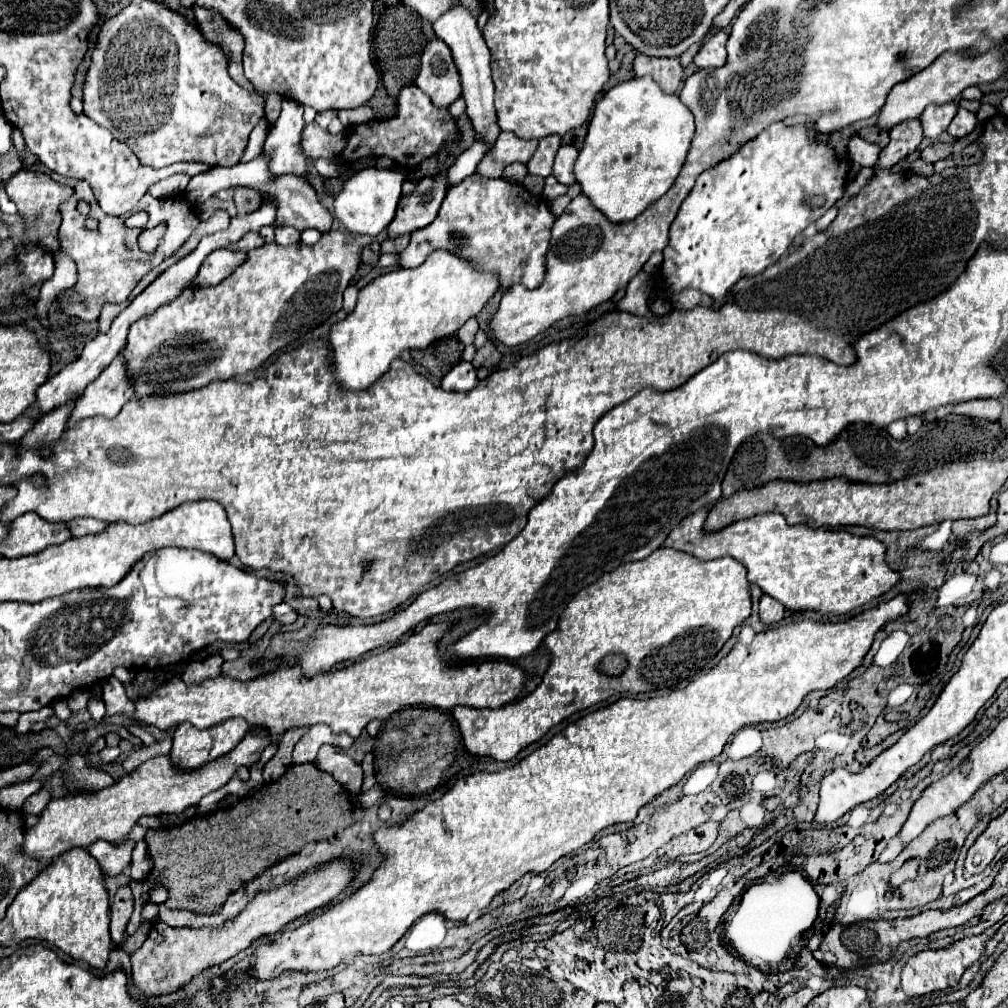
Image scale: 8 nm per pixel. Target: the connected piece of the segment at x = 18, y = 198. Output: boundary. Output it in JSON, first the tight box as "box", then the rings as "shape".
{"box":[5,170,73,250],"shape":[[[19,170],[7,184],[5,184],[7,196],[17,204],[19,214],[25,220],[27,226],[27,236],[29,236],[29,246],[43,246],[49,250],[57,248],[57,230],[61,226],[61,214],[57,206],[73,194],[71,186],[57,184],[51,176],[47,174],[35,174],[31,170]]]}

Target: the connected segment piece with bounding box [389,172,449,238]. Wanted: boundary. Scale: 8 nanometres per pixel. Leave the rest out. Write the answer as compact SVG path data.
M445 172L421 178L419 182L407 180L403 184L403 194L399 200L395 222L391 222L389 226L389 236L395 238L425 228L437 216L447 190L449 182Z

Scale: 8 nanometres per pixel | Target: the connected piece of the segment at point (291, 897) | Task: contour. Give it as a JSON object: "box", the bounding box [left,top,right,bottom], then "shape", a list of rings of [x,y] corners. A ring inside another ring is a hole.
{"box":[131,858,355,996],"shape":[[[343,858],[343,860],[329,862],[321,868],[313,868],[305,872],[303,876],[293,878],[275,890],[259,892],[233,922],[227,922],[219,930],[171,928],[163,922],[155,922],[153,924],[155,928],[151,930],[149,938],[143,942],[143,946],[135,954],[131,954],[131,964],[133,964],[131,978],[145,996],[161,996],[161,994],[173,992],[175,988],[183,988],[193,976],[201,974],[209,966],[221,964],[227,958],[239,954],[259,936],[275,934],[291,920],[305,916],[311,910],[333,900],[337,894],[341,894],[349,886],[349,882],[353,880],[353,870],[355,866],[347,858]]]}

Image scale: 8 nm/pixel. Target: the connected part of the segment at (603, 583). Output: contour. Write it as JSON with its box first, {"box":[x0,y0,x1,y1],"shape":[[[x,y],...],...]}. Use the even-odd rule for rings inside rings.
{"box":[481,548,751,762],"shape":[[[659,548],[645,560],[623,564],[617,570],[603,574],[599,580],[579,590],[579,594],[563,610],[559,628],[543,640],[543,644],[551,650],[553,656],[551,666],[543,676],[543,682],[519,702],[507,704],[501,710],[497,710],[501,724],[497,732],[499,736],[495,738],[495,744],[491,740],[487,742],[497,752],[481,756],[499,758],[495,762],[507,762],[515,758],[519,750],[545,736],[551,726],[559,724],[561,720],[569,718],[579,710],[609,700],[609,690],[639,694],[651,690],[677,688],[677,684],[683,686],[691,682],[699,674],[699,670],[705,668],[709,660],[723,648],[723,644],[731,638],[733,630],[751,616],[749,580],[747,568],[743,566],[743,562],[737,562],[731,556],[705,562],[685,552],[677,552],[673,548]],[[609,652],[623,652],[629,658],[629,668],[625,670],[625,674],[611,678],[597,672],[599,660]]]}

